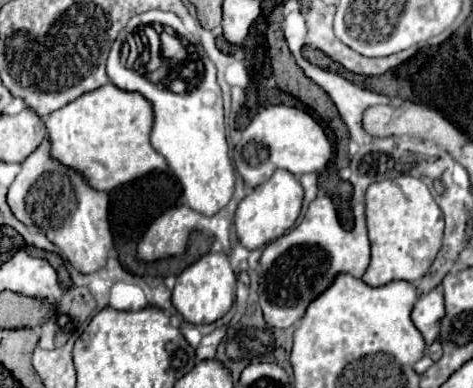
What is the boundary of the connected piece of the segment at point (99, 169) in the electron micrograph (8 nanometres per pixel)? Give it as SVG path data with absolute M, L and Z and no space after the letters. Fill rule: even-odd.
M111 83L83 93L45 119L51 157L83 175L85 183L97 191L113 191L151 171L167 169L167 161L149 143L151 125L151 103L143 95L121 91Z

